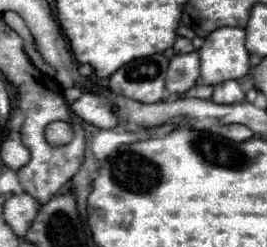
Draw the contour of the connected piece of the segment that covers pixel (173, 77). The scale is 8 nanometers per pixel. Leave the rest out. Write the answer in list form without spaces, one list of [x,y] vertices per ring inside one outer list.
[[[175,54],[167,70],[167,90],[171,94],[185,94],[199,78],[199,54]]]

